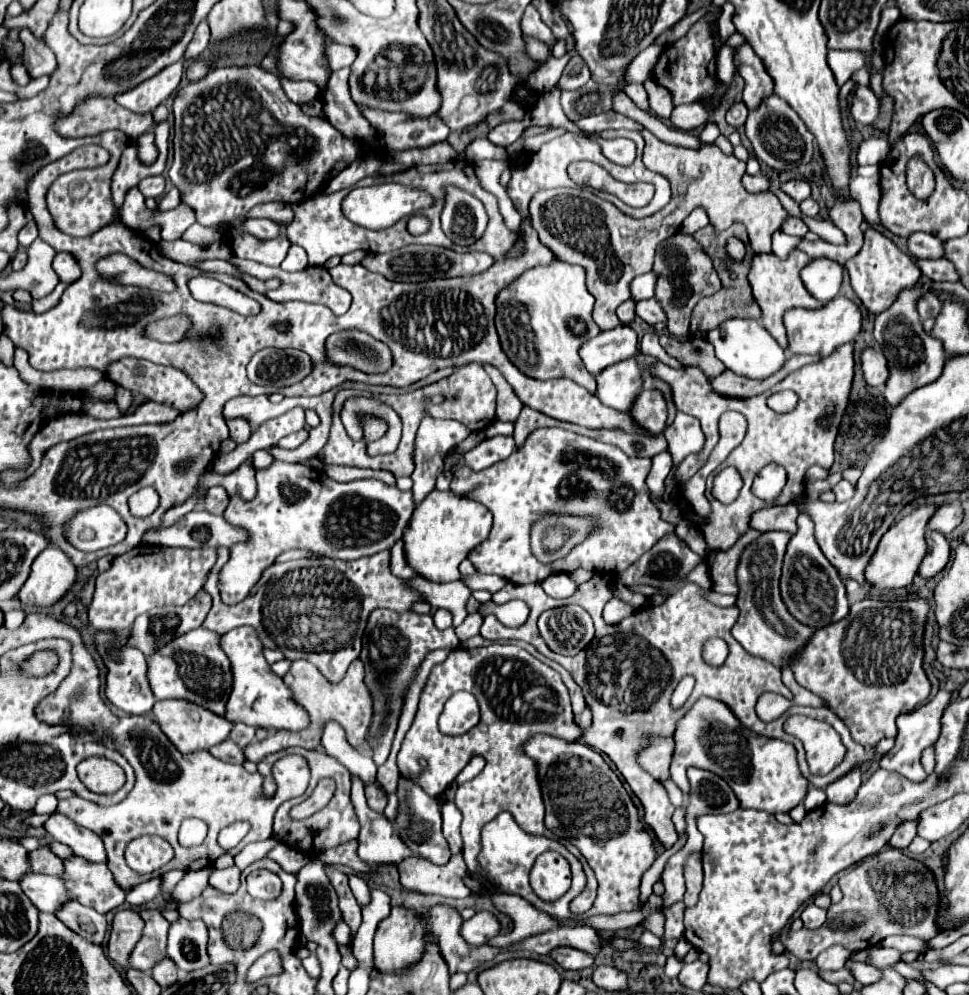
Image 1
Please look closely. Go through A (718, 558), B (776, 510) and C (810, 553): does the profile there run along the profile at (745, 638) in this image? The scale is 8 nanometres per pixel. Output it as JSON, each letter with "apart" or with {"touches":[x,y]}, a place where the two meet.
{"A":{"touches":[738,563]},"B":{"touches":[778,530]},"C":{"touches":[781,596]}}

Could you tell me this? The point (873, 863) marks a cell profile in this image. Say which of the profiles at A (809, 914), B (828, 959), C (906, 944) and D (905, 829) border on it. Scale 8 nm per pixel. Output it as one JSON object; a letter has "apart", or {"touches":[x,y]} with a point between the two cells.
{"A":{"touches":[820,925]},"B":{"touches":[831,946]},"C":{"touches":[905,935]},"D":{"touches":[896,848]}}

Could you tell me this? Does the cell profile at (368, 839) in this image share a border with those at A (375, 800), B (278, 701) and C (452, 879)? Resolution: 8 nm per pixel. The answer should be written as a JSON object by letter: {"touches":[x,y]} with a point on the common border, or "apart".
{"A":{"touches":[367,802]},"B":"apart","C":{"touches":[405,859]}}

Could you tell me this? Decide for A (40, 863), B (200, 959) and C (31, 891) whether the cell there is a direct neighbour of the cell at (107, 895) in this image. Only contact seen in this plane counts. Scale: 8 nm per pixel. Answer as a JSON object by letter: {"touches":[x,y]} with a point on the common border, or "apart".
{"A":{"touches":[63,868]},"B":"apart","C":{"touches":[66,888]}}

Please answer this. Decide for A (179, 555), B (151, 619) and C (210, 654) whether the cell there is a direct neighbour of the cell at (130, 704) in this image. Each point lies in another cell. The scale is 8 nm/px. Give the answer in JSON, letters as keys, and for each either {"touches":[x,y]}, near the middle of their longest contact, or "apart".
{"A":{"touches":[110,631]},"B":{"touches":[134,647]},"C":{"touches":[148,680]}}

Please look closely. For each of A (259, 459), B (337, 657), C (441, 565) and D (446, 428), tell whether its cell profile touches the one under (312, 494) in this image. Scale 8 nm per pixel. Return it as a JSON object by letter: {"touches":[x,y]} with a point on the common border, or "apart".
{"A":{"touches":[265,467]},"B":{"touches":[251,588]},"C":{"touches":[407,523]},"D":{"touches":[413,497]}}

